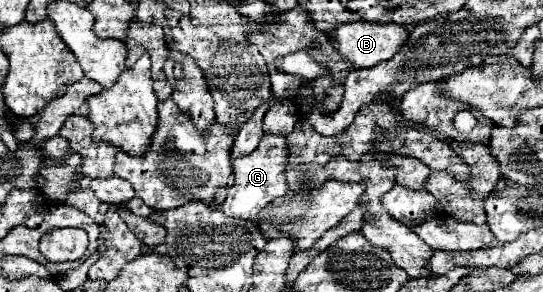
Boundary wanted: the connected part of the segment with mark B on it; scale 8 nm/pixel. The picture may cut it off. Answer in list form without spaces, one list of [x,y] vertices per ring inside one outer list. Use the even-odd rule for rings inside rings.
[[[343,23],[329,33],[331,43],[341,55],[347,55],[357,69],[375,67],[389,61],[407,41],[409,31],[403,25],[377,23]]]

